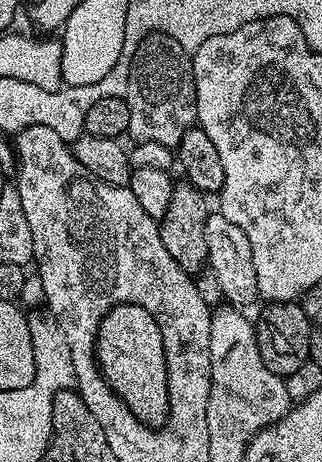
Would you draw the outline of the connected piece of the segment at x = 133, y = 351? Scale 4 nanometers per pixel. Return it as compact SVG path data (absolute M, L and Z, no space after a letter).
M131 303L113 307L98 326L96 358L106 384L130 406L130 412L147 427L161 428L170 417L170 394L162 330L152 313Z

